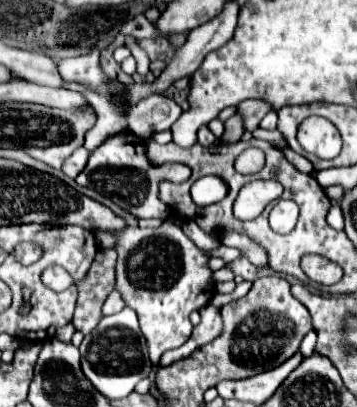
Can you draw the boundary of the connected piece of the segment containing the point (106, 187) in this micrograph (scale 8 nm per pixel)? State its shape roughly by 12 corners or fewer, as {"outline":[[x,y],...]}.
{"outline":[[129,136],[91,152],[77,184],[135,218],[167,218],[161,166]]}

